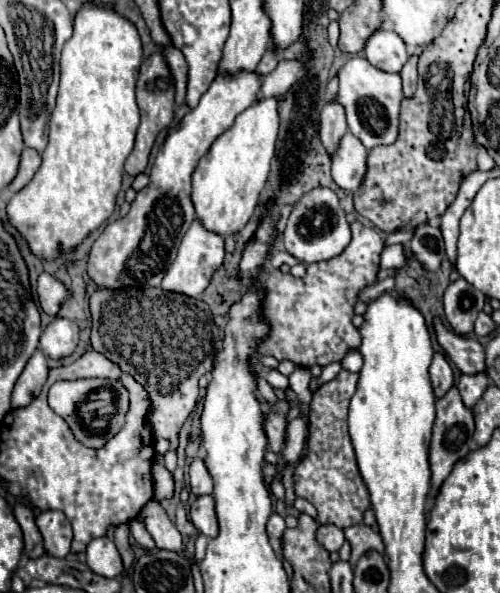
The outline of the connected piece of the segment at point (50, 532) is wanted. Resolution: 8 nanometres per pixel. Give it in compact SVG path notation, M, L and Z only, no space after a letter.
M42 511L36 517L38 529L44 537L44 545L48 555L66 557L72 545L72 525L62 511Z

